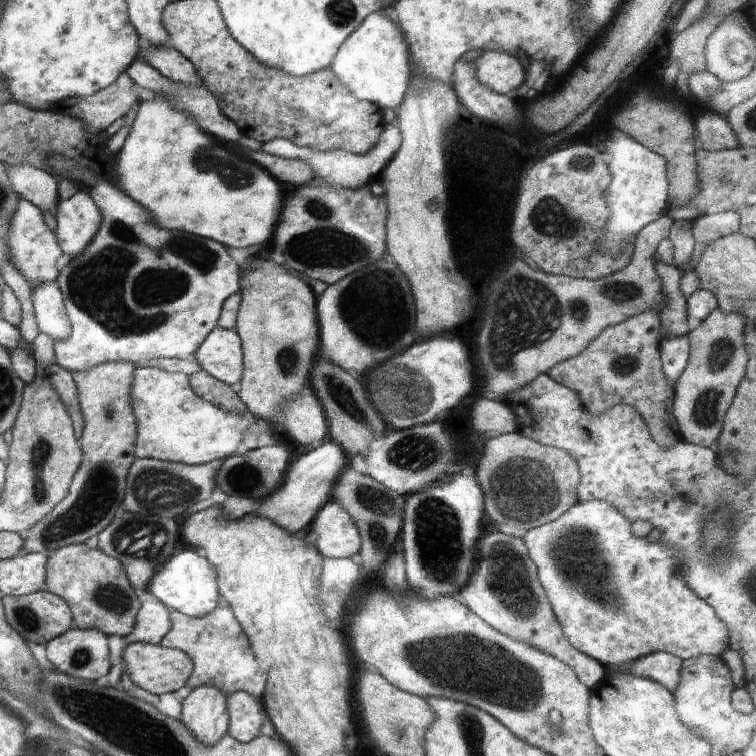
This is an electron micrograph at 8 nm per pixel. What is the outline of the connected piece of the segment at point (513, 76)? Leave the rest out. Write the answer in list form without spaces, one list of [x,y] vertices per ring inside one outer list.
[[[482,52],[473,62],[480,84],[488,86],[492,92],[508,94],[524,82],[526,70],[516,56],[506,52]]]

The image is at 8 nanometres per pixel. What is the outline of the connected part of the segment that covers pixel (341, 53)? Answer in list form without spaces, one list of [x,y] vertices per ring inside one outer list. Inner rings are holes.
[[[386,5],[370,12],[360,26],[344,40],[330,65],[334,76],[350,90],[358,100],[372,102],[376,106],[397,111],[412,77],[411,52],[400,28],[395,8]]]

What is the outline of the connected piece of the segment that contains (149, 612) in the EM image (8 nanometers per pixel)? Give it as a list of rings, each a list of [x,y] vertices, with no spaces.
[[[160,601],[142,602],[132,632],[122,639],[126,646],[135,642],[158,645],[171,628],[171,611]]]

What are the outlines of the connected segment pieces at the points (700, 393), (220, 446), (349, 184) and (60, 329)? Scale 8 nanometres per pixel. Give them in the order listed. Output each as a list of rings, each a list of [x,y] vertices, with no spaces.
[[[716,308],[686,335],[689,360],[677,383],[672,412],[680,438],[692,445],[714,448],[721,436],[726,412],[732,405],[738,386],[747,372],[748,354],[745,342],[745,317],[742,313],[723,312]]]
[[[152,366],[134,370],[130,404],[136,418],[134,456],[172,461],[180,464],[208,464],[228,458],[240,446],[244,433],[257,421],[250,411],[226,412],[194,394],[189,376],[164,372]]]
[[[388,124],[382,134],[380,134],[374,148],[366,154],[354,154],[354,152],[346,152],[346,150],[328,150],[328,152],[322,152],[322,150],[316,150],[316,148],[298,148],[294,146],[292,142],[288,140],[272,140],[272,142],[266,142],[262,146],[262,150],[266,154],[272,154],[272,156],[280,156],[280,158],[288,158],[288,160],[302,160],[306,164],[310,164],[310,168],[314,170],[316,178],[324,180],[326,185],[332,185],[340,188],[360,188],[360,186],[366,186],[373,180],[380,177],[383,168],[388,166],[394,152],[398,152],[400,148],[401,134],[398,132],[398,128],[394,124]]]
[[[58,281],[44,282],[32,288],[31,299],[39,332],[48,334],[54,342],[66,340],[70,336],[70,320]]]

